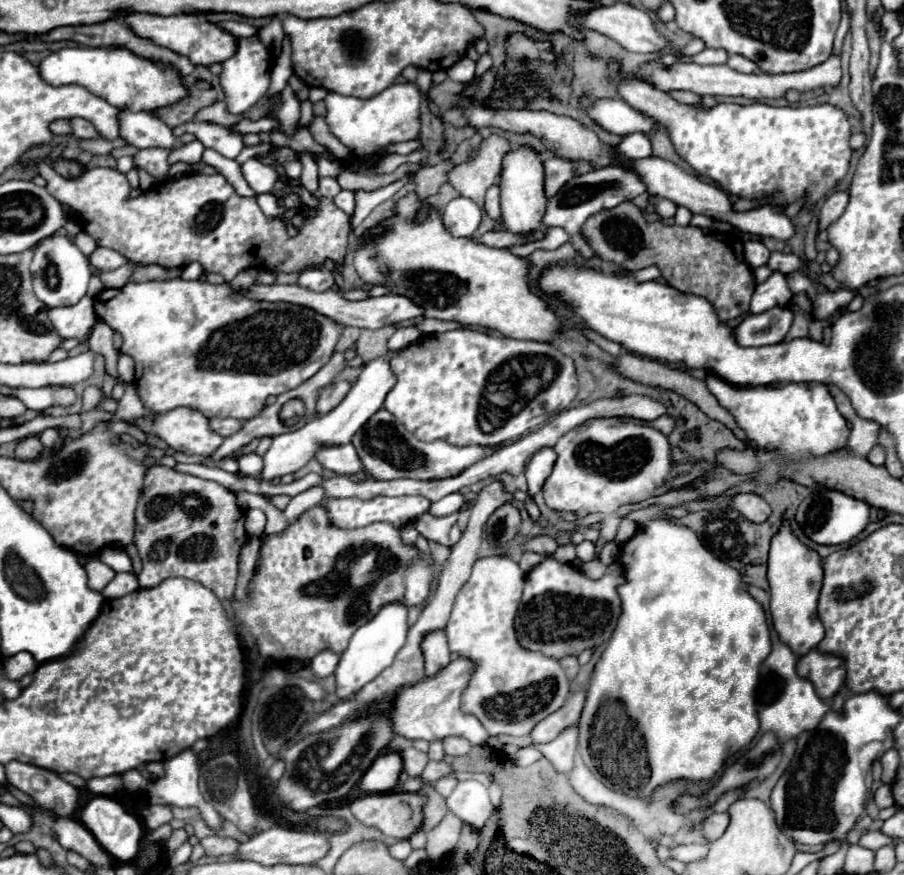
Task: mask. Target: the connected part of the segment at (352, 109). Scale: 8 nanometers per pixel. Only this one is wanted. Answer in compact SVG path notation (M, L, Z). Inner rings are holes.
M413 82L405 84L391 84L381 94L363 100L355 96L341 96L335 92L329 92L325 96L327 104L327 124L331 126L331 132L349 148L355 150L361 158L377 158L377 150L393 144L393 142L405 142L413 140L419 134L419 104L421 104L421 92L419 86Z

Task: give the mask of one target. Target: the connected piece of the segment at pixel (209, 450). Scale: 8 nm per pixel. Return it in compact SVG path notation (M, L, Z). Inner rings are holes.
M175 408L167 414L137 420L137 426L145 432L157 434L173 450L187 456L211 456L223 444L223 438L209 430L207 418L191 408Z

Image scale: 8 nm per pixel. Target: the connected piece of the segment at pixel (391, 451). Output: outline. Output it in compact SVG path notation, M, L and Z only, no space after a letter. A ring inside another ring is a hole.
M377 410L359 432L353 436L353 446L363 460L365 470L375 476L377 480L395 480L395 478L413 478L413 480L443 480L443 478L453 478L459 476L465 468L471 464L489 458L491 454L497 452L495 446L469 446L469 448L459 448L451 446L443 440L435 442L423 442L415 440L387 410ZM379 456L389 456L389 462L379 458Z

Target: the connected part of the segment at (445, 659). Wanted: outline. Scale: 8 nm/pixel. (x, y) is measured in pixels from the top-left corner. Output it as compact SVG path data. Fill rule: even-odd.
M445 630L429 632L421 642L423 658L425 658L425 674L433 676L441 668L445 668L451 662L451 652L447 648L447 636Z

